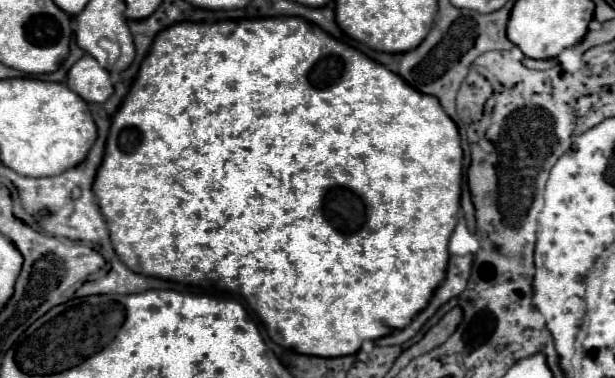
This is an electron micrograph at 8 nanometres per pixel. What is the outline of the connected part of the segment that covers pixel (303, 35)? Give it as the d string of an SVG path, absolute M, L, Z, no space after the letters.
M283 16L283 17L263 17L253 19L224 20L214 23L177 23L159 33L155 37L155 43L151 47L151 53L143 59L141 69L137 73L137 79L131 85L131 91L127 93L125 101L121 103L119 111L115 113L107 137L107 147L105 147L105 157L103 163L97 171L95 183L93 183L93 193L99 199L99 211L107 221L109 237L113 243L113 249L117 257L135 273L139 275L149 275L149 277L159 277L159 279L171 279L171 281L185 281L185 283L197 283L201 279L209 281L223 281L225 287L245 299L249 309L253 309L261 321L267 327L269 337L287 349L293 349L303 355L317 355L317 357L343 357L343 355L353 355L359 351L361 343L365 339L379 339L383 335L389 335L393 329L403 329L411 323L413 315L423 311L433 295L433 291L439 287L439 283L445 279L445 267L449 261L449 251L447 251L447 241L449 235L453 233L457 221L459 221L459 199L461 199L462 170L463 170L463 149L457 125L451 121L451 117L443 111L439 101L433 95L423 95L409 87L399 75L391 73L383 65L367 59L361 51L353 47L341 47L333 43L333 37L323 33L317 25L311 21L305 21L303 17Z

